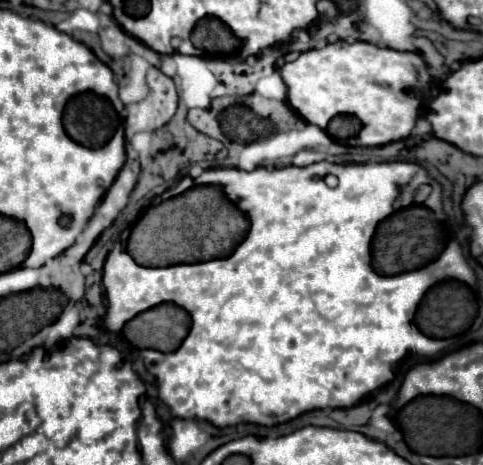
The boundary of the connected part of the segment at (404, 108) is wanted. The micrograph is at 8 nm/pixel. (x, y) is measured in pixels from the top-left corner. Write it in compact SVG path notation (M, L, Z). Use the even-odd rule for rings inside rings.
M336 42L326 44L324 48L312 48L302 52L296 60L284 62L280 66L280 76L288 90L290 108L308 124L326 128L328 122L338 114L356 116L362 122L360 132L346 140L350 146L382 146L400 138L406 138L418 120L418 108L422 102L422 90L432 82L424 60L416 52L398 52L390 48L378 48L368 42Z

